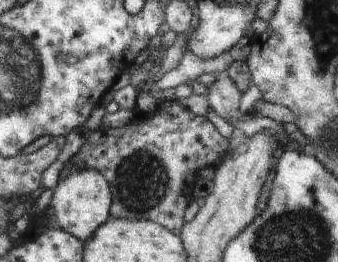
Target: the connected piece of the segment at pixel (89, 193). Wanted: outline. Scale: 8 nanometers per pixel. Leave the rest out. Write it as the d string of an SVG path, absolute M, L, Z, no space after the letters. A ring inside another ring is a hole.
M92 169L78 170L56 185L49 211L55 213L56 222L62 231L76 236L84 243L111 217L111 200L110 186L104 174Z

